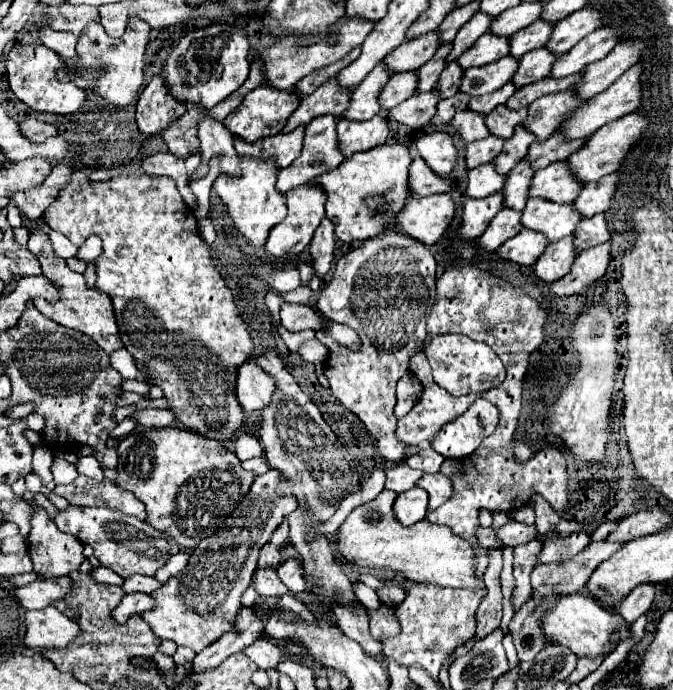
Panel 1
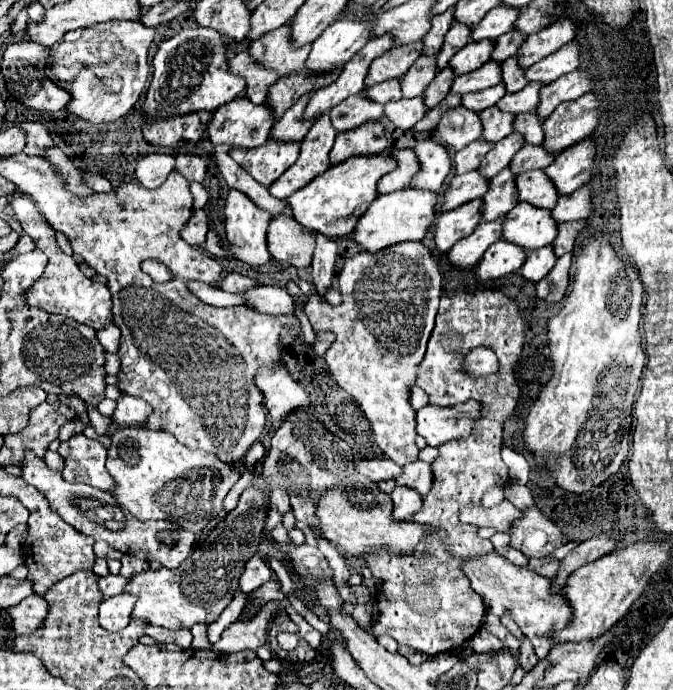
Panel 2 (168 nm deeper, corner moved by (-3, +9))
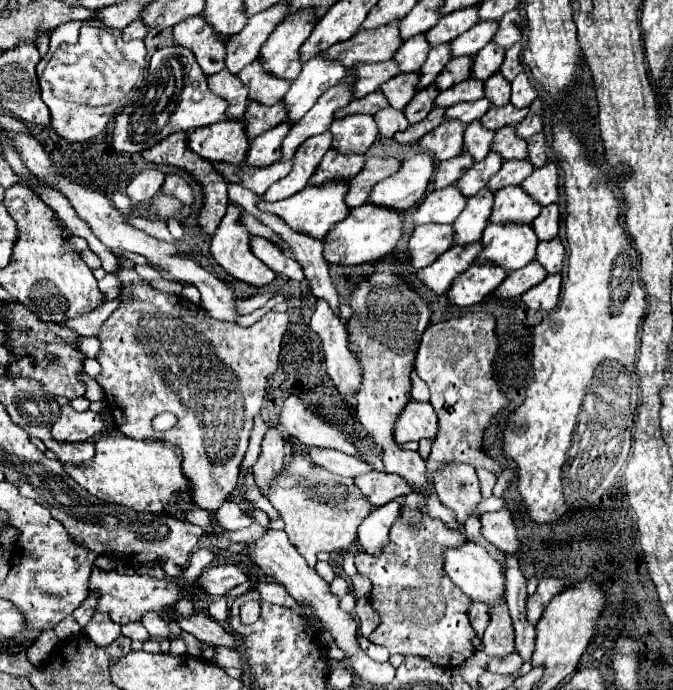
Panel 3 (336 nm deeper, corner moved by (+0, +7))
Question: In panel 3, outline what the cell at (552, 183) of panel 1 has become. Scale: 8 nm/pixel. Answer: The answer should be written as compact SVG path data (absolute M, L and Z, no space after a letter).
M506 186L494 196L494 206L488 222L492 224L530 224L538 214L540 206L520 190L520 186Z

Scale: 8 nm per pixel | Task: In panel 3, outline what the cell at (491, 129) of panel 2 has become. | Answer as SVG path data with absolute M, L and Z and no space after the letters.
M472 122L464 130L464 152L468 152L476 162L488 156L488 146L492 146L492 130L484 130L480 122Z

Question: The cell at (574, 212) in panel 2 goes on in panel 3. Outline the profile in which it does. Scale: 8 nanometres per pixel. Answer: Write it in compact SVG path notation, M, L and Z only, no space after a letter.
M558 204L544 206L538 218L532 220L532 230L540 238L540 242L554 240L558 236Z

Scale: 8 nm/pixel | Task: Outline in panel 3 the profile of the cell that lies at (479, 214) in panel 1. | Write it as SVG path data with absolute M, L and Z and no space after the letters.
M418 226L408 242L408 254L404 262L408 262L414 270L426 268L440 254L444 254L452 246L452 226Z

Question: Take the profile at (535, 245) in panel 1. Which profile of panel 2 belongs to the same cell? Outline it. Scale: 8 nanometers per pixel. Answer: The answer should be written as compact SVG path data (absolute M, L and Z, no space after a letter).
M501 238L499 242L495 242L487 248L483 260L477 266L477 278L493 280L493 278L501 278L509 272L517 272L525 264L525 258L527 258L527 252L523 248Z

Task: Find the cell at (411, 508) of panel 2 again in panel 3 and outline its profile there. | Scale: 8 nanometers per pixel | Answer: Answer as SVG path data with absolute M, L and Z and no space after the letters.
M388 502L380 510L372 510L368 518L358 526L358 546L370 556L380 556L390 544L390 528L400 514L400 502Z

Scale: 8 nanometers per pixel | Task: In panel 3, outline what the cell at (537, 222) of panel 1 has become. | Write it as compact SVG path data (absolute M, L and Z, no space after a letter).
M488 224L482 232L482 250L476 264L500 266L508 272L520 270L534 260L538 246L532 226L492 226Z

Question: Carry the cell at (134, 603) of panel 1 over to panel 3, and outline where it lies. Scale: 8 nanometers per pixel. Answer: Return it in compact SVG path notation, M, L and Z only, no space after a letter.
M94 614L92 620L82 628L80 634L86 636L96 646L104 648L104 646L112 644L120 636L120 626L112 624L108 614Z

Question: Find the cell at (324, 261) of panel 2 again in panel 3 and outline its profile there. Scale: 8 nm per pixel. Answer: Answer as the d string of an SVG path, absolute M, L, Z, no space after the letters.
M316 300L310 328L316 330L322 338L326 368L338 392L350 406L356 406L354 390L358 390L362 384L362 368L352 352L348 352L348 338L342 320L336 318L332 310L328 310L328 304L324 300Z

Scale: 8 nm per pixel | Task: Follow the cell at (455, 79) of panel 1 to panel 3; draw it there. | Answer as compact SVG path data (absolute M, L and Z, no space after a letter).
M434 84L424 88L424 90L418 90L414 94L414 98L404 106L404 114L406 114L408 122L416 124L416 122L424 120L428 116L428 112L432 110L436 96L438 96L438 90L434 88Z

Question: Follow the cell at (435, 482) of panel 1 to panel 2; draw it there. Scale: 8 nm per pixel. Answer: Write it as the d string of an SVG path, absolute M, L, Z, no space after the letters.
M411 462L405 466L403 474L391 480L381 480L377 482L379 488L383 488L383 492L391 492L395 486L409 486L413 490L417 490L419 494L427 494L431 490L433 484L433 472L431 472L431 464L427 462Z

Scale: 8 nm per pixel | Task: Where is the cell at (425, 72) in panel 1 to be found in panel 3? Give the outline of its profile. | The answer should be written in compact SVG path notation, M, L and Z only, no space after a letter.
M398 74L390 82L384 82L380 90L384 92L392 108L402 110L404 104L408 104L416 94L414 86L416 86L416 74Z

